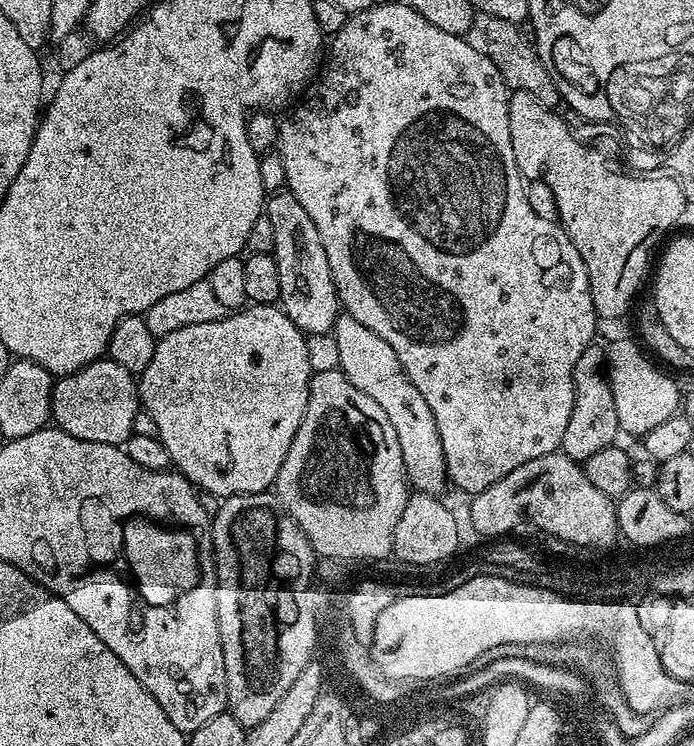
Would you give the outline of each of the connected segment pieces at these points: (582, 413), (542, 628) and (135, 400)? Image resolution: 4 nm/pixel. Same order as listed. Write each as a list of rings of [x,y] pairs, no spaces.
[[[591,346],[582,352],[582,356],[574,365],[574,402],[570,413],[566,434],[562,434],[560,448],[570,459],[583,462],[590,454],[598,454],[606,446],[616,444],[620,423],[618,410],[614,406],[612,384],[608,381],[606,371],[606,352],[603,347]]]
[[[474,577],[471,583],[458,586],[454,590],[450,590],[446,594],[417,594],[414,597],[398,598],[396,602],[392,602],[390,606],[387,606],[386,610],[382,610],[378,614],[380,618],[380,631],[375,631],[375,637],[378,638],[378,659],[381,666],[390,666],[390,670],[395,675],[408,675],[414,677],[422,677],[423,679],[434,679],[439,681],[442,676],[452,676],[455,672],[463,670],[467,664],[475,665],[480,654],[484,654],[486,650],[495,648],[497,650],[507,649],[515,640],[565,640],[568,634],[572,636],[581,636],[585,632],[606,632],[610,638],[610,643],[615,646],[615,653],[612,655],[620,663],[622,674],[624,675],[624,689],[623,692],[627,692],[628,698],[636,703],[636,708],[652,708],[655,700],[664,700],[666,697],[666,690],[670,685],[660,677],[660,671],[658,666],[654,666],[656,661],[655,655],[646,646],[646,637],[643,634],[638,634],[638,626],[636,620],[632,617],[632,609],[630,609],[630,603],[625,602],[623,599],[608,600],[601,598],[593,598],[594,600],[586,601],[581,608],[579,608],[577,599],[574,599],[571,595],[561,594],[554,592],[548,588],[537,586],[534,583],[517,582],[515,579],[508,579],[506,577]]]
[[[107,358],[98,359],[69,376],[61,376],[52,385],[51,423],[86,442],[123,446],[137,427],[136,411],[139,413],[141,408],[137,377]]]

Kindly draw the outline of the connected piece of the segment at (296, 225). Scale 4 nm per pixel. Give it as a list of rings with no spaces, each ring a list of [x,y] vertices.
[[[287,190],[273,192],[267,197],[263,215],[268,216],[274,226],[274,250],[271,254],[278,262],[278,283],[282,285],[279,307],[284,309],[290,322],[309,337],[331,333],[336,319],[342,314],[342,305],[318,226],[314,226],[310,214],[306,214],[302,202]]]

